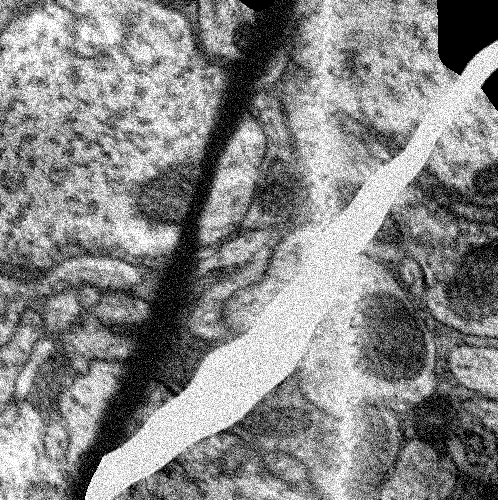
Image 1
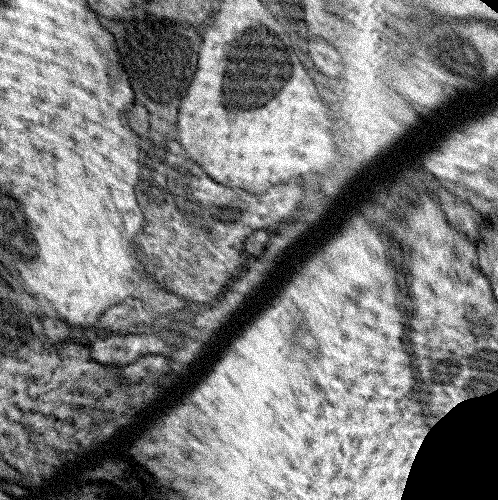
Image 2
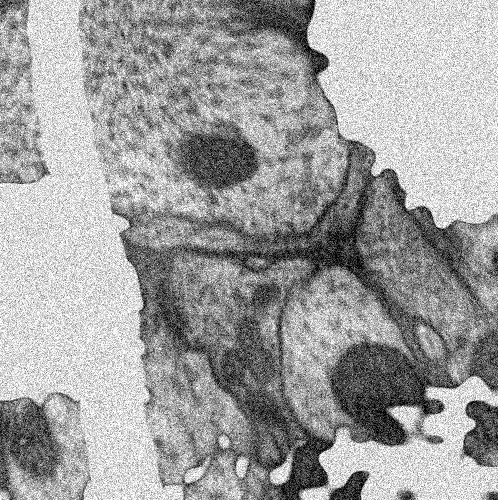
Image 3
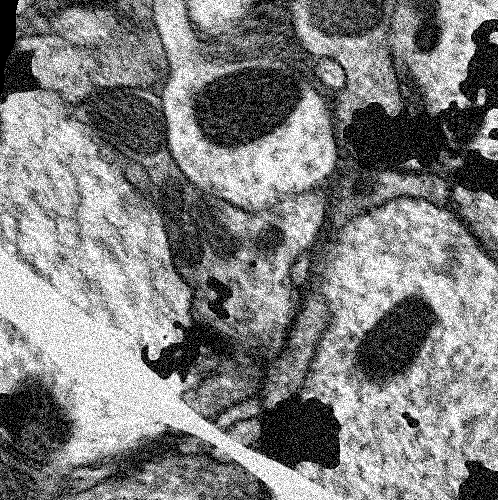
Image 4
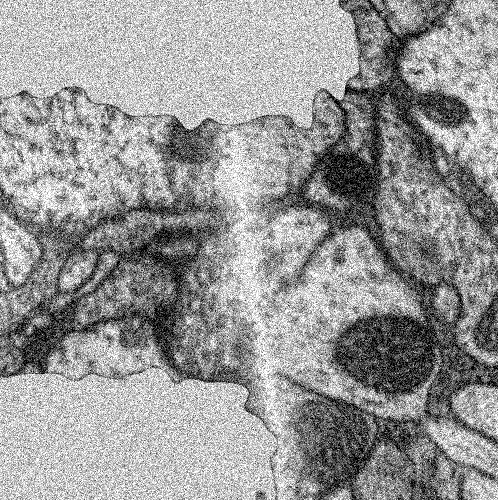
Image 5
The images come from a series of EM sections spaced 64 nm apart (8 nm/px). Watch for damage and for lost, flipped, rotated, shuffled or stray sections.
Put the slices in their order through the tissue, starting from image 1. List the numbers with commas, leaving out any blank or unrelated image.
1, 5, 4, 3, 2

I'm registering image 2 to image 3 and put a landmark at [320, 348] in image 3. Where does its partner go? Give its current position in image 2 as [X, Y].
[238, 133]

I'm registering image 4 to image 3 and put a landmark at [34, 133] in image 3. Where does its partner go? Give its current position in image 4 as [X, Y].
[344, 467]

